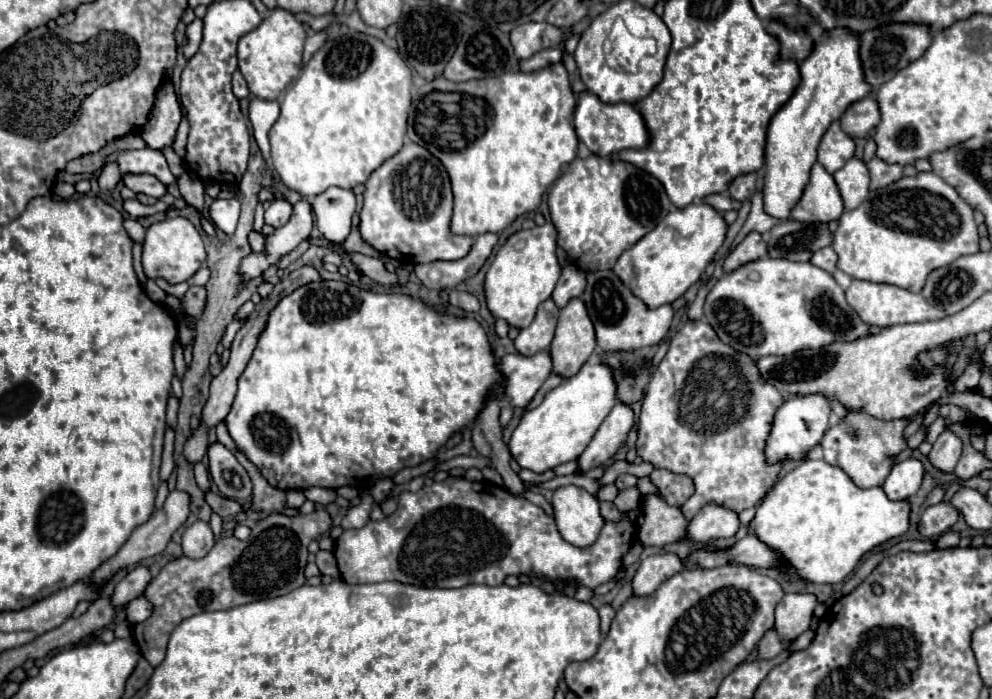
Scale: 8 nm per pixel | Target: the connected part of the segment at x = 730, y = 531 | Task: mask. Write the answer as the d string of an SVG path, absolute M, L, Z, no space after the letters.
M707 504L701 512L689 520L685 542L699 544L709 542L713 538L731 538L739 528L739 518L735 512L719 508L715 504Z

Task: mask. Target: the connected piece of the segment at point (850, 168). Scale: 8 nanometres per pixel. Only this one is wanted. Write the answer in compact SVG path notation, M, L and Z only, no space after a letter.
M851 158L839 172L833 174L833 178L845 202L845 210L853 210L865 200L869 192L869 172L861 160Z

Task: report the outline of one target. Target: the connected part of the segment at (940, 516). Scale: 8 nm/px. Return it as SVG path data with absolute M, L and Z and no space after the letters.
M935 504L935 506L929 506L923 516L921 516L921 522L919 522L919 534L923 538L935 538L935 536L941 536L943 532L947 532L955 522L957 522L957 516L959 512L951 506L951 504Z

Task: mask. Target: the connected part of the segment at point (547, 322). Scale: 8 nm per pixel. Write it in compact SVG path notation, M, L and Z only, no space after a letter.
M545 300L539 306L531 326L523 328L515 338L515 350L523 356L533 356L537 352L549 350L549 344L553 340L553 332L557 326L557 316L559 316L559 308L555 306L555 302Z

